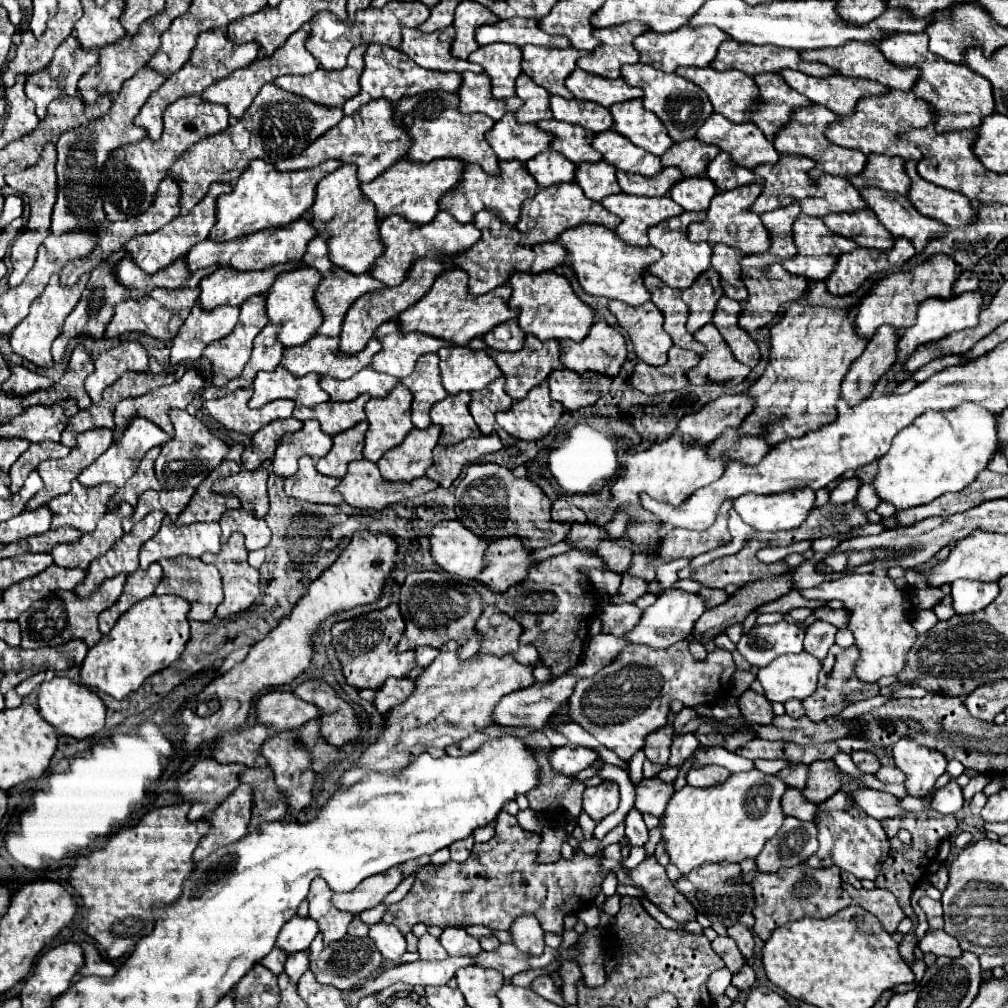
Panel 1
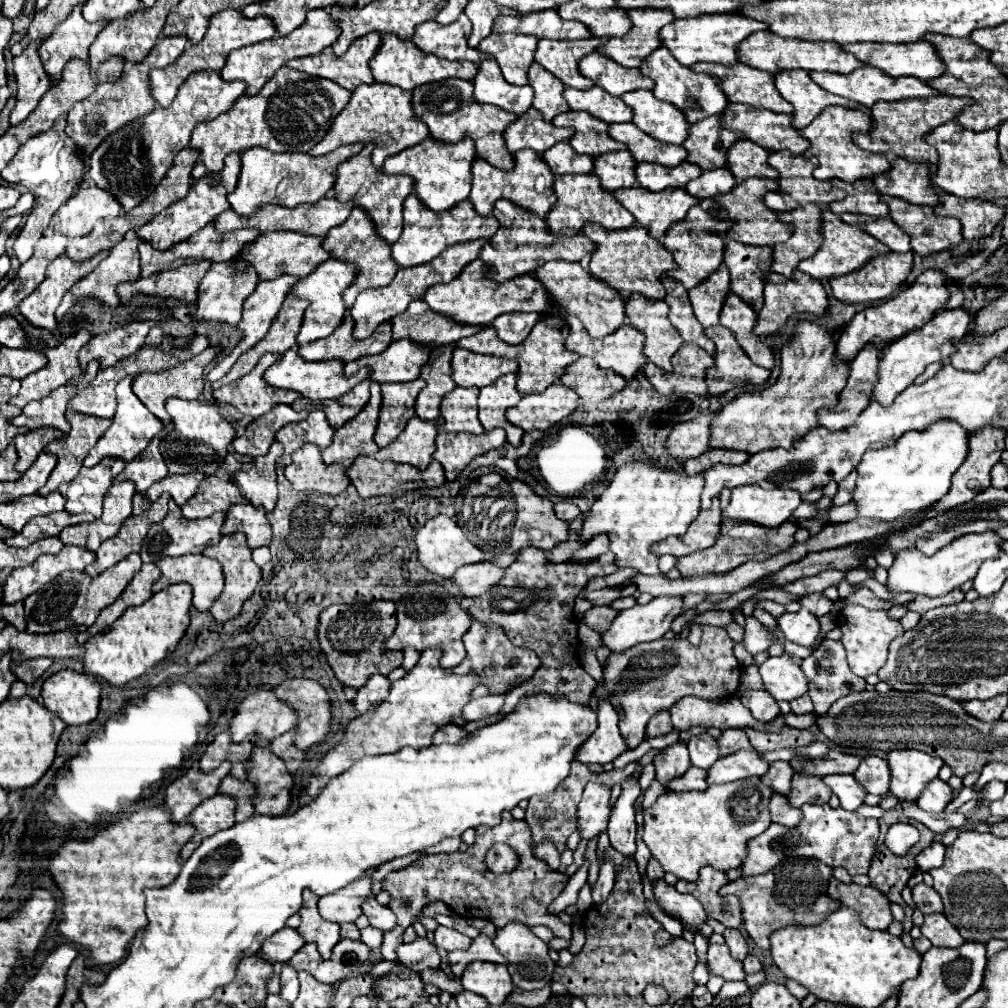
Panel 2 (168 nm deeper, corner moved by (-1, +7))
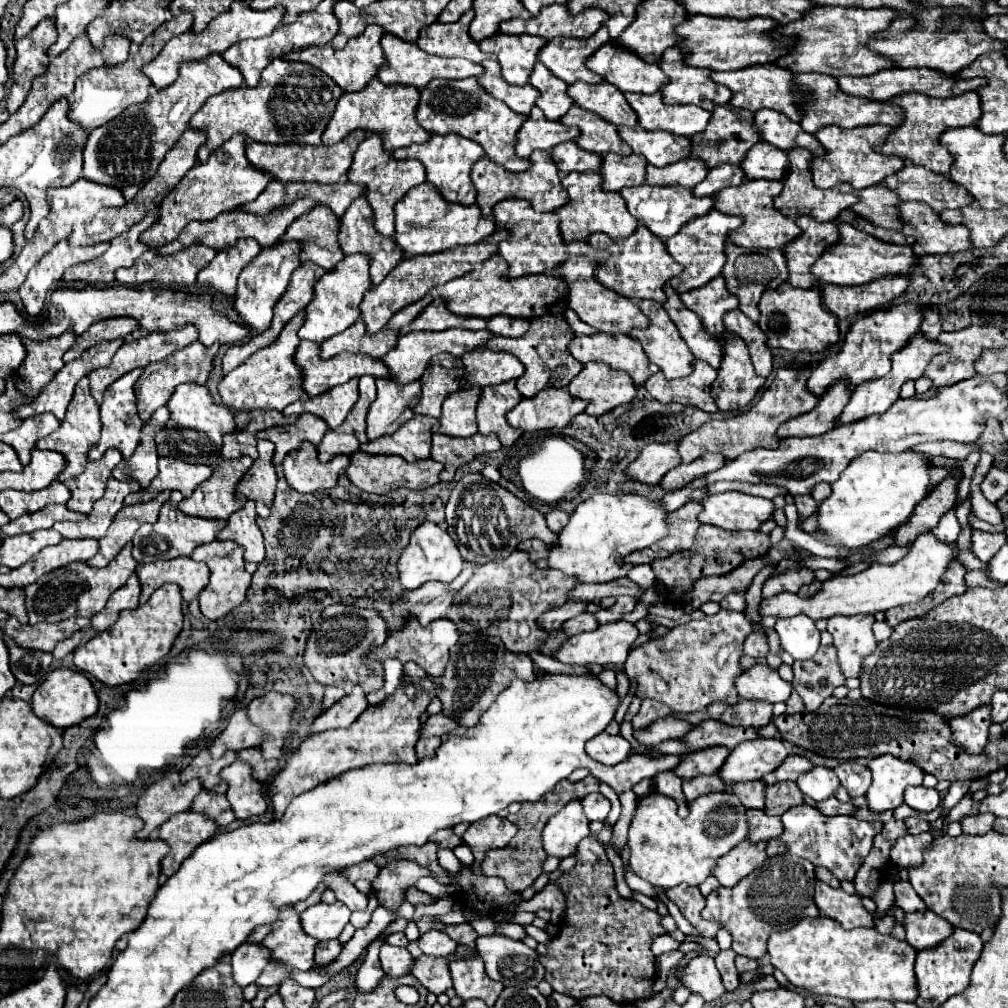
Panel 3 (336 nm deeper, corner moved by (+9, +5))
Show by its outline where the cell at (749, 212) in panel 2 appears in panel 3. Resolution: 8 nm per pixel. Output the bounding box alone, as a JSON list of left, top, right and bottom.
[716,181,802,249]

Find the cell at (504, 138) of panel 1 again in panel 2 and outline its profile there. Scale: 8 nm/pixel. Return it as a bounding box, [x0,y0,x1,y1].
[504,107,572,153]

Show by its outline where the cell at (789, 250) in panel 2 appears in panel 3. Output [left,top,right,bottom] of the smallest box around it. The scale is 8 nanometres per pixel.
[786,217,840,287]

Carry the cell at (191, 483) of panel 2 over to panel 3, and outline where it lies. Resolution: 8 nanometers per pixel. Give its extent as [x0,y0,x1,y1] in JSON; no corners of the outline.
[140,457,214,501]

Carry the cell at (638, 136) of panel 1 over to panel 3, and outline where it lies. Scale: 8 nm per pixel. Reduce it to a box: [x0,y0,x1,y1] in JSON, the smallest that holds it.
[624,93,712,137]

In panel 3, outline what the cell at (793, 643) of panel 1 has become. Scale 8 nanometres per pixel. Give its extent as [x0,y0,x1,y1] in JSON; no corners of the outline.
[776,615,820,659]

